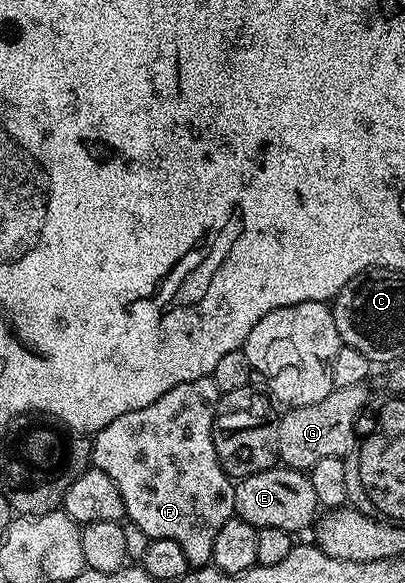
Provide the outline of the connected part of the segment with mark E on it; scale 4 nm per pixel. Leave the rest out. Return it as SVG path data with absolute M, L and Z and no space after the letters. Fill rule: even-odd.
M278 466L259 474L242 476L234 483L233 489L236 519L247 522L252 528L274 528L298 534L309 523L309 527L314 523L319 512L315 489L311 486L308 475L296 468Z

